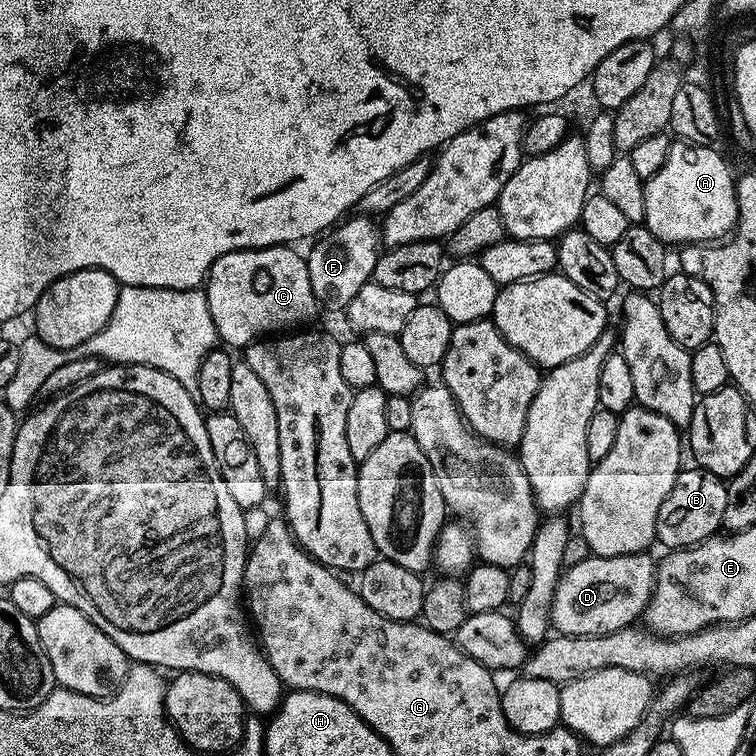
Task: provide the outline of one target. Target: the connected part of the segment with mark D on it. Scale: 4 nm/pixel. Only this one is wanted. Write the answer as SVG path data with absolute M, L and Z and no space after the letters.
M648 554L591 555L578 566L563 569L553 598L551 627L561 636L589 636L635 625L650 602L655 581L656 564Z

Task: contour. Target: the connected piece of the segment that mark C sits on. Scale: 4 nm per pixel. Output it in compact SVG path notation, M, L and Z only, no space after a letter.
M292 246L244 248L240 252L222 254L222 258L218 258L210 266L206 277L206 295L210 306L210 318L214 318L217 337L229 349L243 350L254 341L267 337L269 334L280 334L285 330L307 325L304 323L318 311L314 290L310 286L308 261L301 253L299 256L295 252L296 250Z

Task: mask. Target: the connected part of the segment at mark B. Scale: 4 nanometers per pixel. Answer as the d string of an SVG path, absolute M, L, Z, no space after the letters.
M699 466L685 467L676 476L674 486L662 502L656 519L656 540L665 544L665 549L693 548L717 535L722 528L722 514L726 511L728 485L714 473Z

